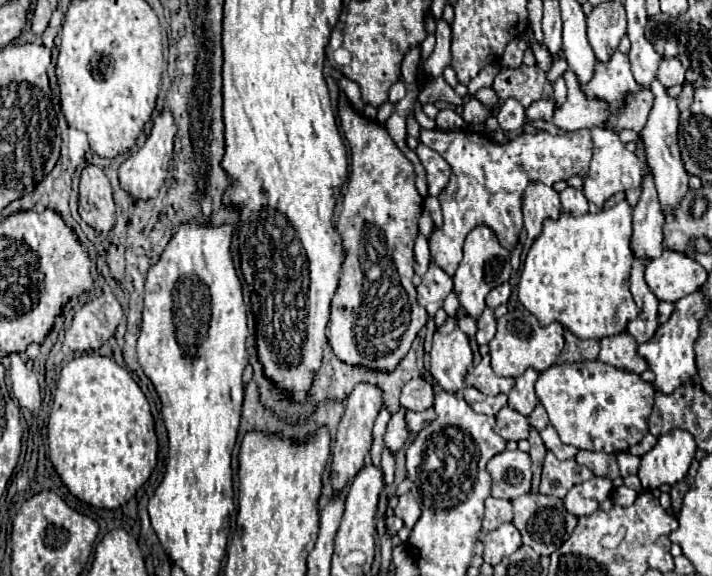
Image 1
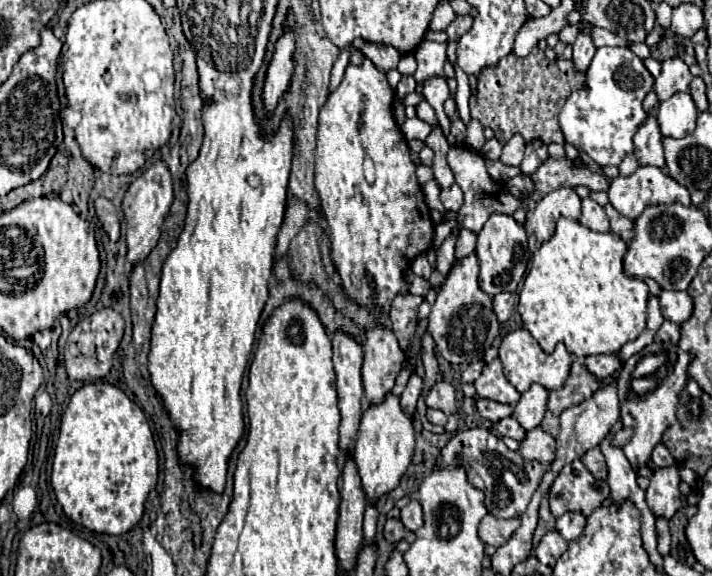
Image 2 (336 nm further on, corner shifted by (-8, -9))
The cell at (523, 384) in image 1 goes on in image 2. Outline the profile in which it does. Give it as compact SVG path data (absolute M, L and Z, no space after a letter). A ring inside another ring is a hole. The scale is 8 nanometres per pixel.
M537 383L531 385L529 391L525 391L519 399L519 403L515 405L515 411L513 411L513 417L521 423L523 429L535 429L545 411L547 411L547 397L549 397L549 391Z

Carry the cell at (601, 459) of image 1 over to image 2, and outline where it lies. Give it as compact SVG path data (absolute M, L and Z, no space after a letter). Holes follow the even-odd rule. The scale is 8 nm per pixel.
M591 447L583 457L581 457L583 465L591 471L591 475L595 479L607 479L607 463L605 463L605 457L601 453L599 447Z

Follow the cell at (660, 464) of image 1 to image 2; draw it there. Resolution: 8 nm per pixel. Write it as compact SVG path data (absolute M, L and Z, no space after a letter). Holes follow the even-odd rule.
M657 467L649 477L647 487L647 505L655 515L671 519L673 513L681 507L681 493L679 493L679 467Z

